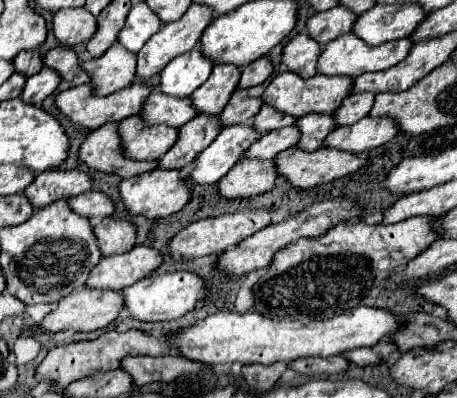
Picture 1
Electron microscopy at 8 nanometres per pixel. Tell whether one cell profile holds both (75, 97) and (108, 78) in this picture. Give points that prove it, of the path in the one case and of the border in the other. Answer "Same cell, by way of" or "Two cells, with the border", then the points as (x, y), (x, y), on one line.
Two cells, with the border (89, 83), (89, 85), (92, 85), (95, 95), (104, 97), (123, 90), (136, 80)

